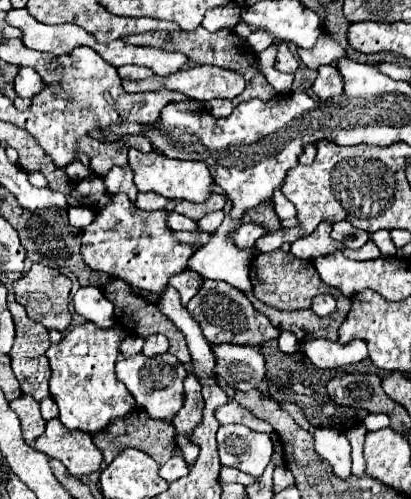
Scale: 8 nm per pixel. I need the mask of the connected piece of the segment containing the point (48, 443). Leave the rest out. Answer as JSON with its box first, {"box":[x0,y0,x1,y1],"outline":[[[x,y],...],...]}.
{"box":[35,418,101,476],"outline":[[[57,418],[47,422],[45,432],[35,440],[35,448],[63,462],[73,476],[97,472],[101,468],[101,452],[87,432],[67,430]]]}

